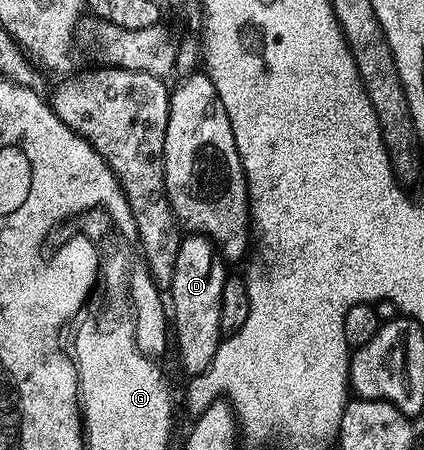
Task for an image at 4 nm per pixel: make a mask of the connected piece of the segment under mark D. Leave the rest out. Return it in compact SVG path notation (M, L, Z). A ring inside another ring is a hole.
M194 233L181 237L178 260L174 260L170 318L174 323L174 350L180 353L180 366L188 376L206 372L214 360L214 352L218 352L220 347L222 284L225 277L226 263L209 238Z

